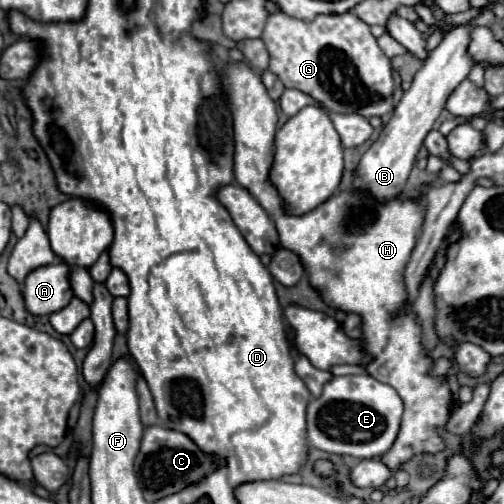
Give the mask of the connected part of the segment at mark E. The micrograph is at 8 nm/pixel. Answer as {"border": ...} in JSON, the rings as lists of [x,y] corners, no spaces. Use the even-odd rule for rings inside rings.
{"border":[[[368,374],[336,376],[324,386],[322,396],[308,404],[308,442],[314,448],[332,454],[356,458],[382,456],[392,448],[398,436],[402,410],[402,398],[392,386],[378,382]]]}

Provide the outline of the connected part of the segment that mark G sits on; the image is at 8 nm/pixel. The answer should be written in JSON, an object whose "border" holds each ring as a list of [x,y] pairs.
{"border":[[[276,12],[268,16],[262,40],[270,52],[268,70],[272,70],[286,88],[302,90],[326,108],[342,114],[354,112],[364,118],[382,118],[392,112],[392,64],[380,50],[370,26],[356,14],[328,14],[304,22]]]}

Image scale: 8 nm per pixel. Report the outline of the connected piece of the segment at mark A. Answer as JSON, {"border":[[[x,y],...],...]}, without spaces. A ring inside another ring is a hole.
{"border":[[[54,262],[42,266],[40,270],[32,270],[22,286],[24,306],[34,316],[50,316],[72,300],[72,288],[68,280],[68,264]]]}

